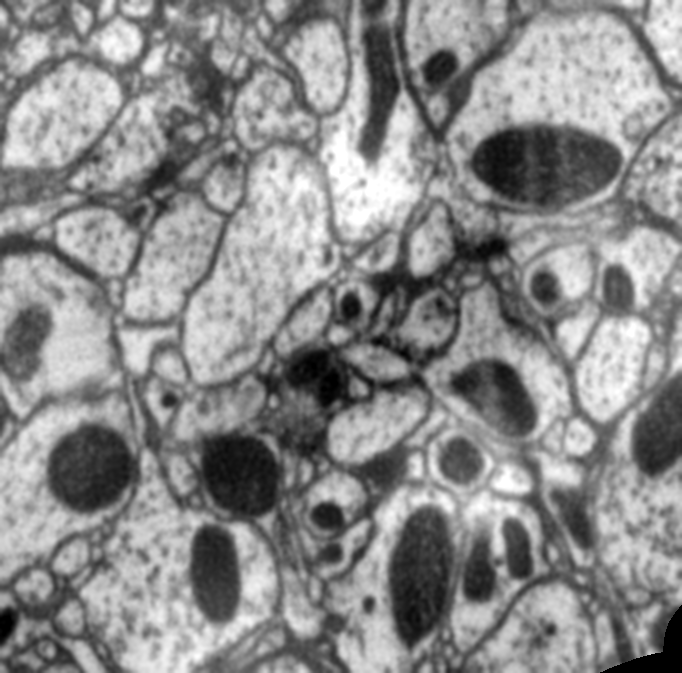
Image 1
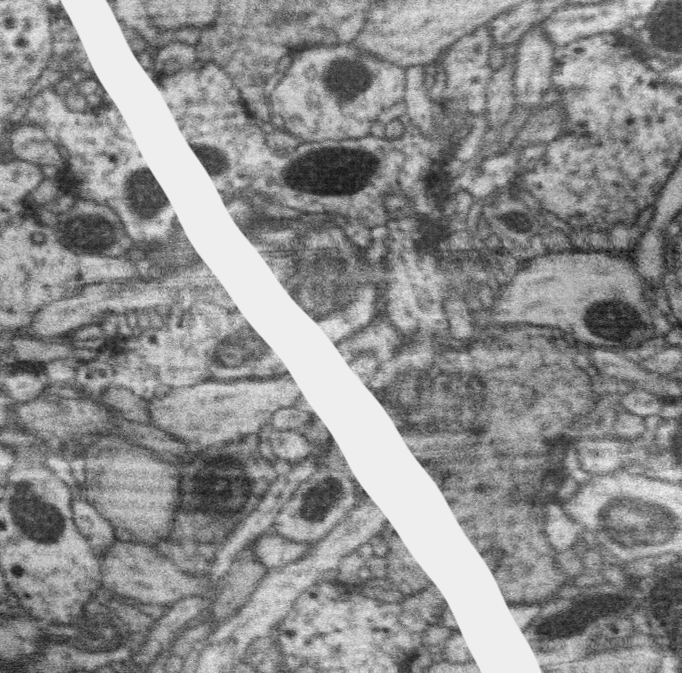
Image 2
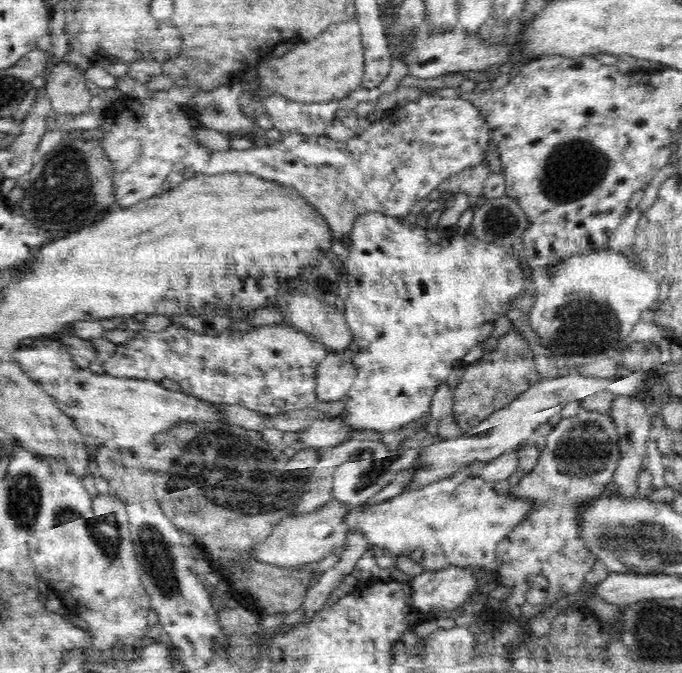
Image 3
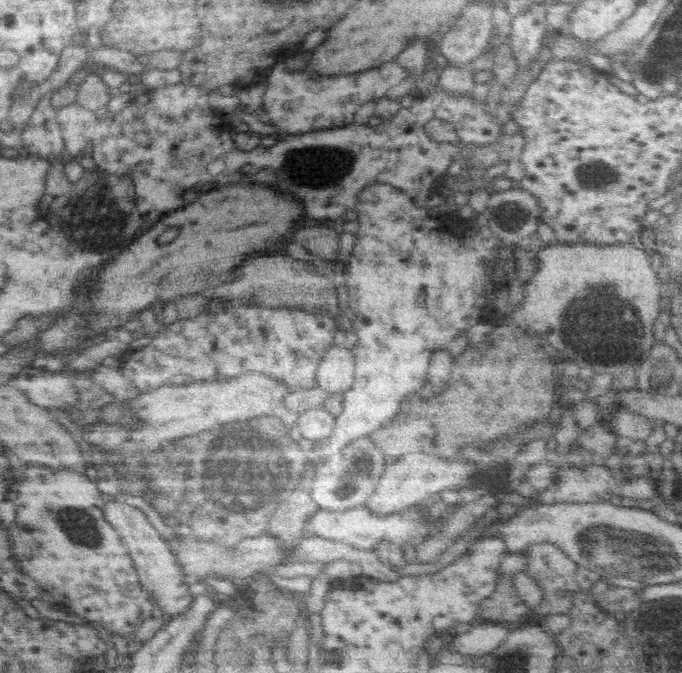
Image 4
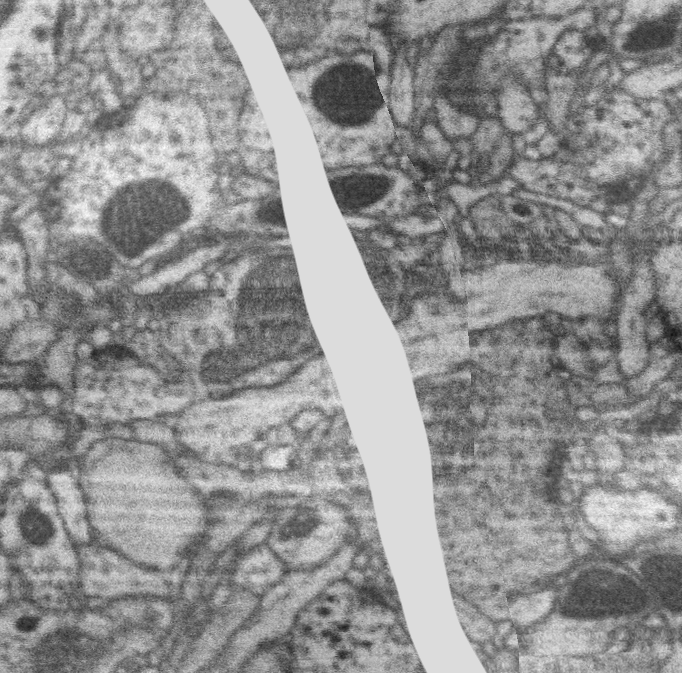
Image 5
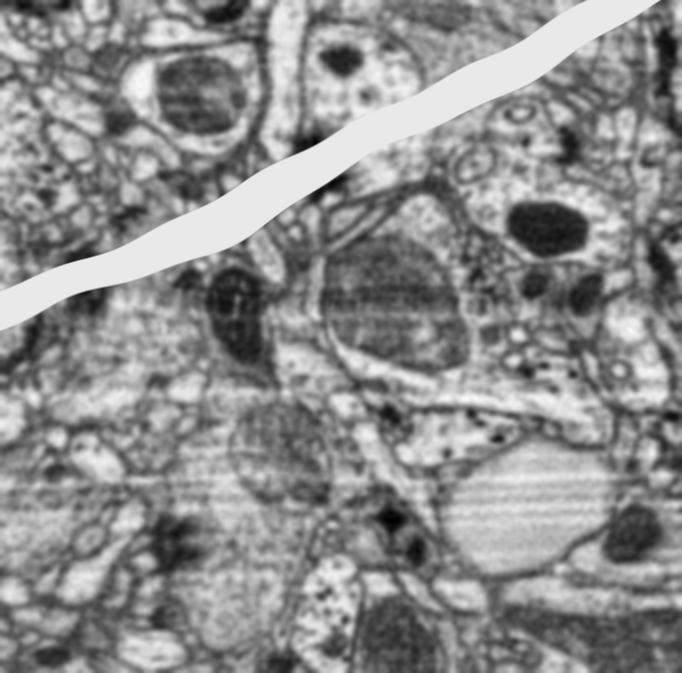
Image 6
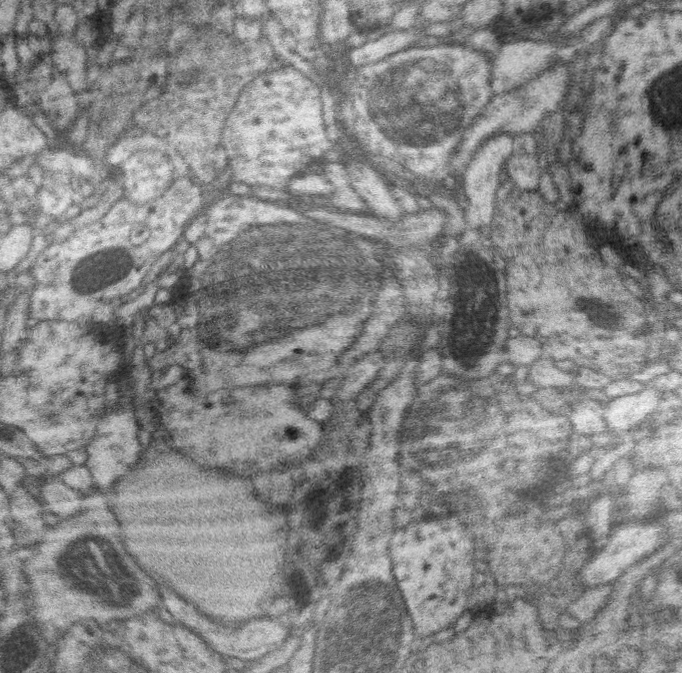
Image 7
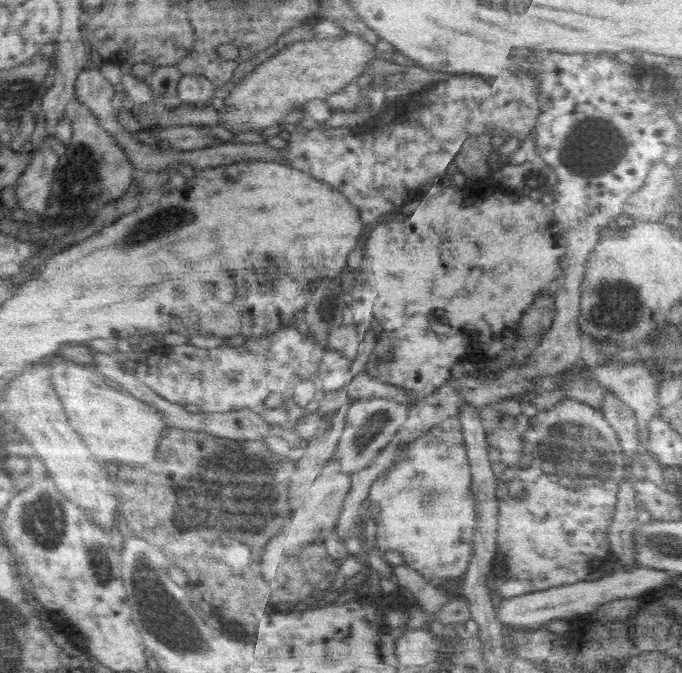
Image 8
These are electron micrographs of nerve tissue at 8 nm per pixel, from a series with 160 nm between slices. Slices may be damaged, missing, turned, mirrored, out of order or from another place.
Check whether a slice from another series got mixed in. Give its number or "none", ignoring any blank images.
1

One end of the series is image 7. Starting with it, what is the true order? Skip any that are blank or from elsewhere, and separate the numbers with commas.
7, 6, 5, 2, 4, 3, 8

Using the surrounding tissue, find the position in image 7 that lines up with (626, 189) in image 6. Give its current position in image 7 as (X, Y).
(49, 231)

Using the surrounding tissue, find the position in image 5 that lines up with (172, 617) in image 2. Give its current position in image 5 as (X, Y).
(176, 625)

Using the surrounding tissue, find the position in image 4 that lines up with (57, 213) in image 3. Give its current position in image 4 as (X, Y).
(88, 225)

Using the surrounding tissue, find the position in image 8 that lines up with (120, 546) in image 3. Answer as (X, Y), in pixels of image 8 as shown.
(111, 572)

